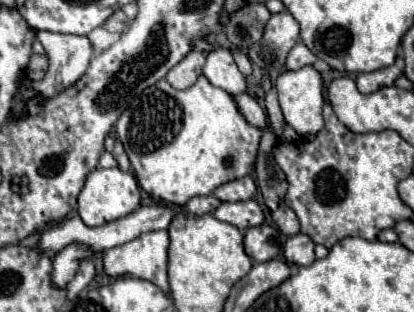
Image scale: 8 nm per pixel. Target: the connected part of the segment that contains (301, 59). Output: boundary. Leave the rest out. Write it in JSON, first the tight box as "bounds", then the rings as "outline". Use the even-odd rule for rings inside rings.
{"bounds":[287,40,317,70],"outline":[[[301,40],[287,54],[287,68],[289,70],[299,70],[303,66],[313,66],[315,62],[317,62],[317,56],[313,56],[313,52]]]}

